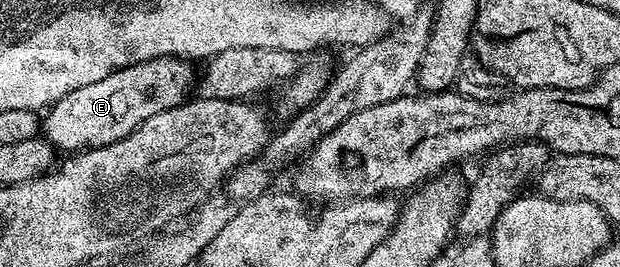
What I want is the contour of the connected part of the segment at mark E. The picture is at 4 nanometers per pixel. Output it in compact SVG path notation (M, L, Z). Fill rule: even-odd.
M152 59L113 71L95 85L83 85L75 93L67 93L43 115L43 138L58 152L80 153L103 145L111 145L127 137L147 117L175 109L186 102L189 86L194 86L194 64L184 59Z

